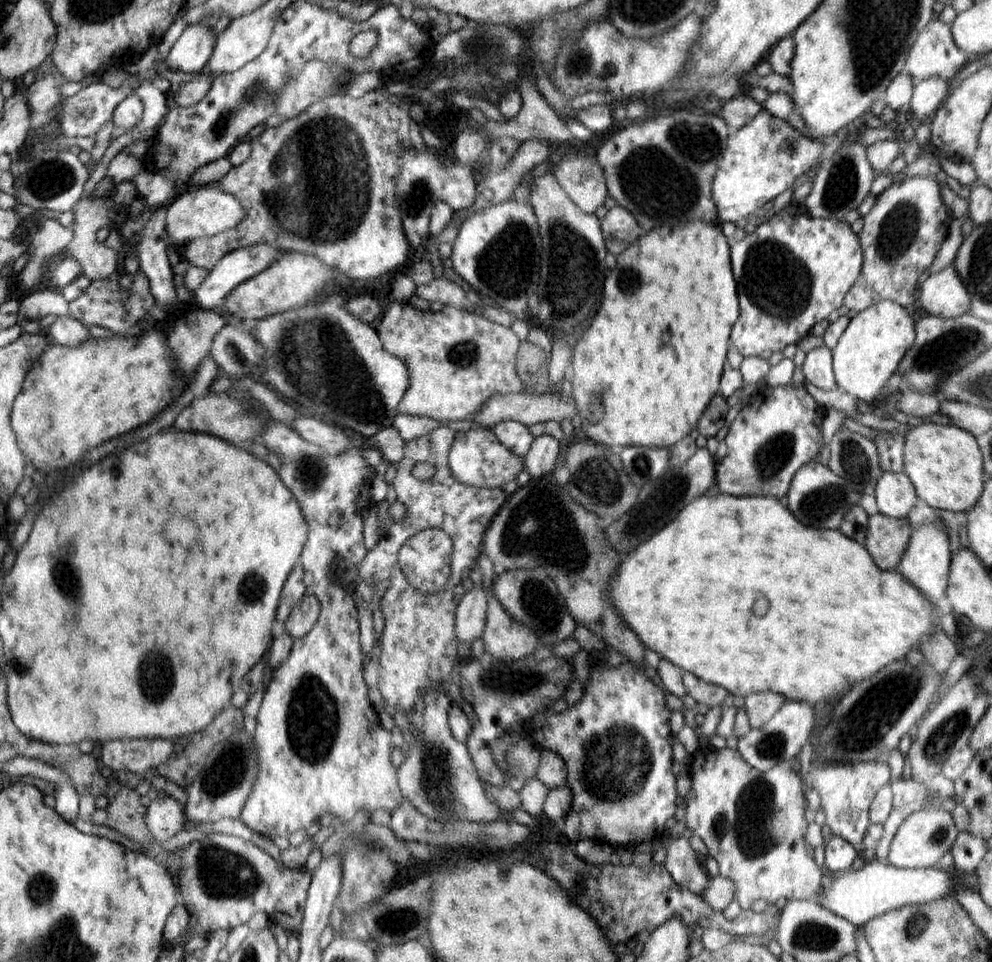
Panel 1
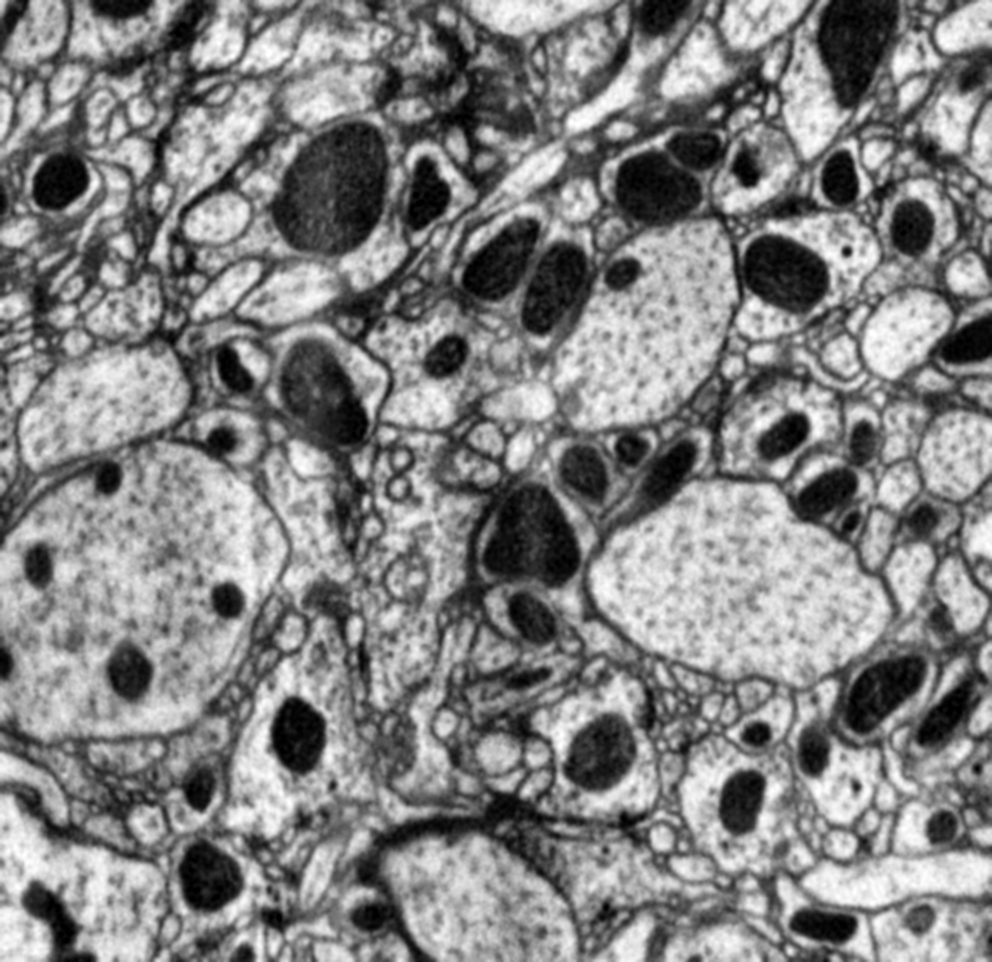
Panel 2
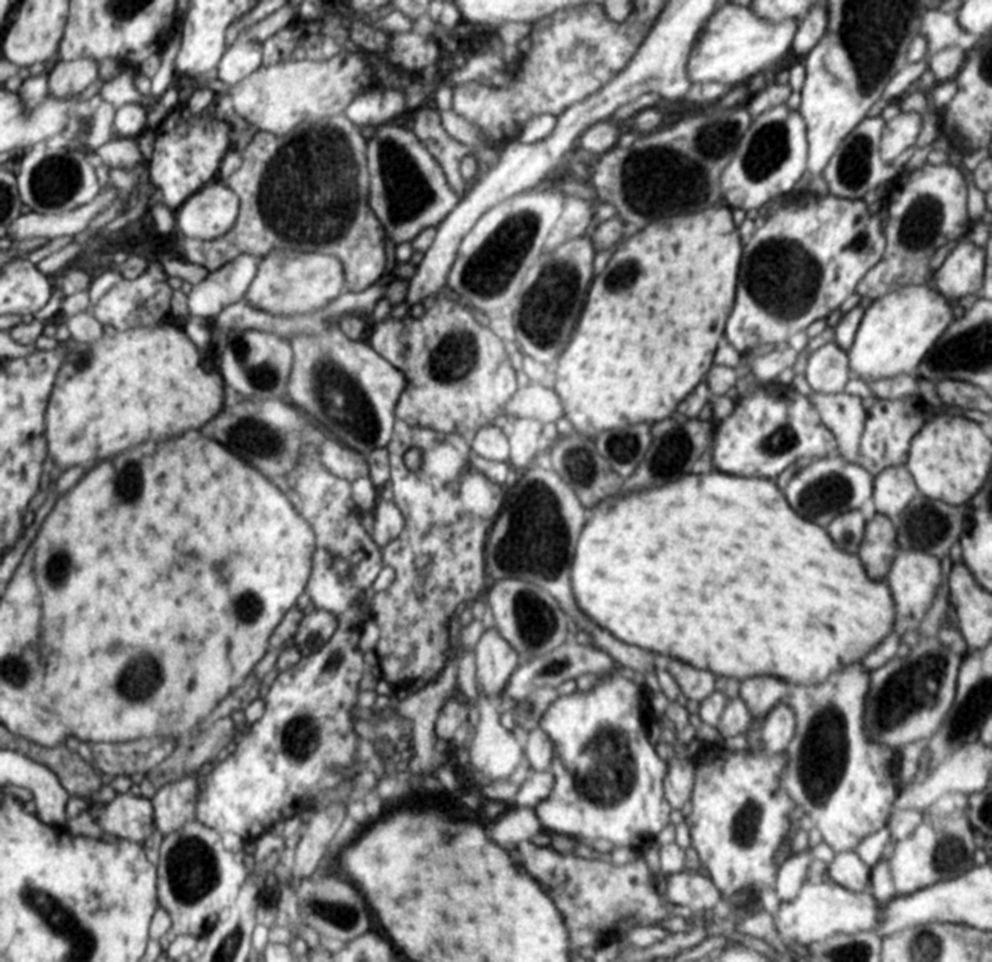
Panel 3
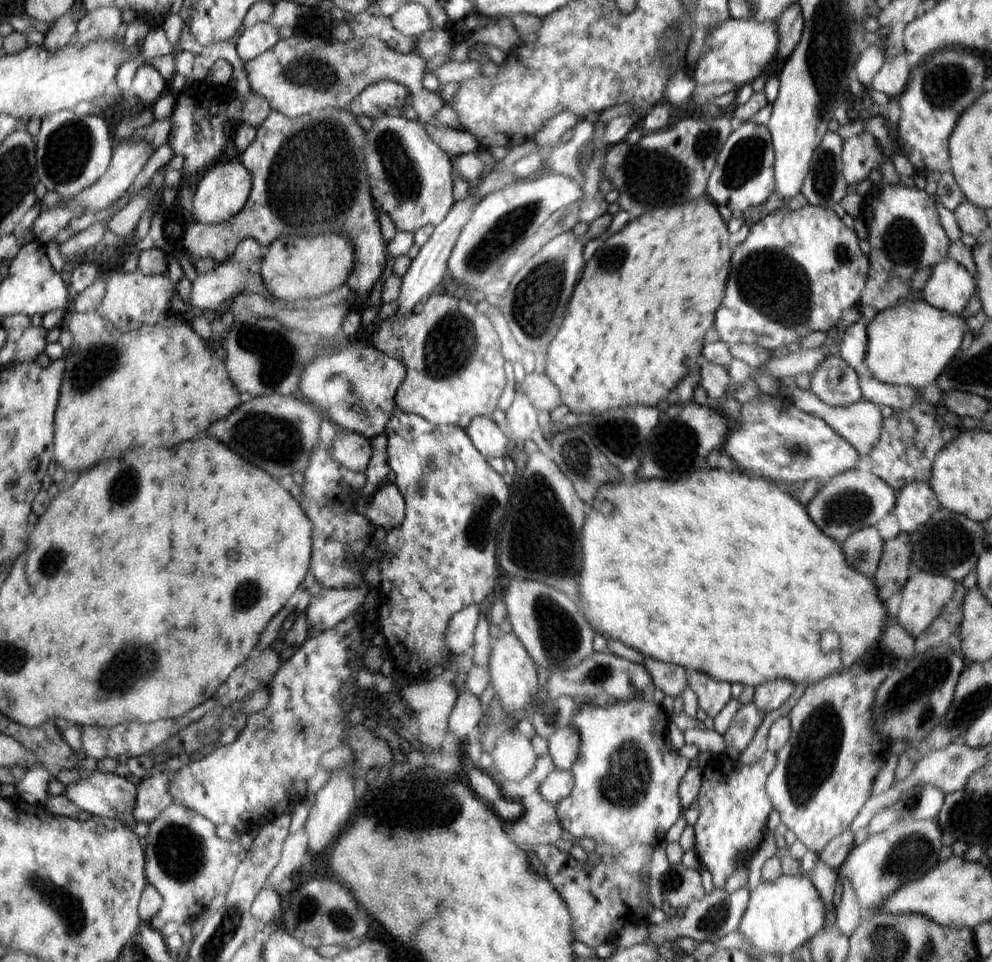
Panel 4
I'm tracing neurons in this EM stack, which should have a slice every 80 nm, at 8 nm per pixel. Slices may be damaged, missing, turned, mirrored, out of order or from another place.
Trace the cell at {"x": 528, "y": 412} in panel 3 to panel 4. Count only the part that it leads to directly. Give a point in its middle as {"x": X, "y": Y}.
{"x": 545, "y": 396}

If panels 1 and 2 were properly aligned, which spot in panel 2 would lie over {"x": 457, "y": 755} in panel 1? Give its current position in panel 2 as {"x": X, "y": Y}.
{"x": 443, "y": 754}

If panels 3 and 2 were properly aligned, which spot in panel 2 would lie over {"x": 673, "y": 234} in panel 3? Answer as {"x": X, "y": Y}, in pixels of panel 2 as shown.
{"x": 668, "y": 234}

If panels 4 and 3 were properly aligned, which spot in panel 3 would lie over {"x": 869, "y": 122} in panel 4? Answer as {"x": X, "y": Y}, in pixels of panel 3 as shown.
{"x": 915, "y": 100}

